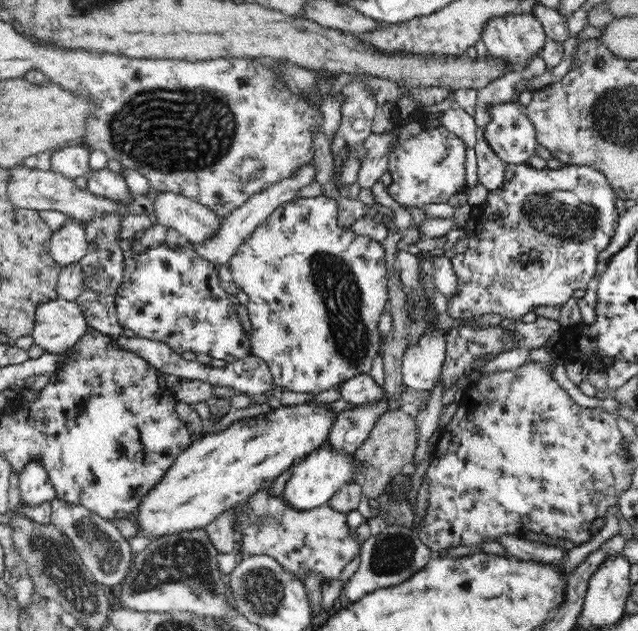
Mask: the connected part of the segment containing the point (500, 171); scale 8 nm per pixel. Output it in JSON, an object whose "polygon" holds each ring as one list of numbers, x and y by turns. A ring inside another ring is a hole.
{"polygon":[[477,126,475,153,477,156,477,175,479,184,485,186,490,191,503,188,506,165,498,155,488,148,488,143,484,139,483,128]]}

